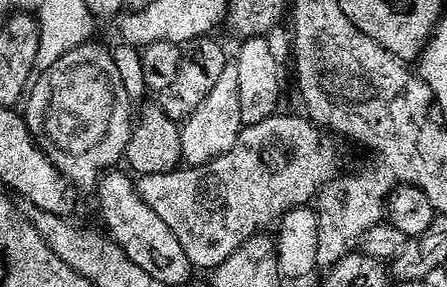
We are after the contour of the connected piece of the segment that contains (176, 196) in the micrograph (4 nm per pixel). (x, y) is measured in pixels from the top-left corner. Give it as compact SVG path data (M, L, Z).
M280 116L270 117L257 128L260 130L253 137L245 136L231 153L215 158L203 171L185 169L182 173L146 173L139 178L138 188L142 199L150 203L152 210L166 222L166 227L170 227L170 231L178 235L182 251L186 251L194 259L197 270L215 271L252 237L267 230L264 229L267 225L274 224L287 209L304 205L311 197L313 200L337 176L340 149L332 142L335 140L325 135L320 126L307 116Z

